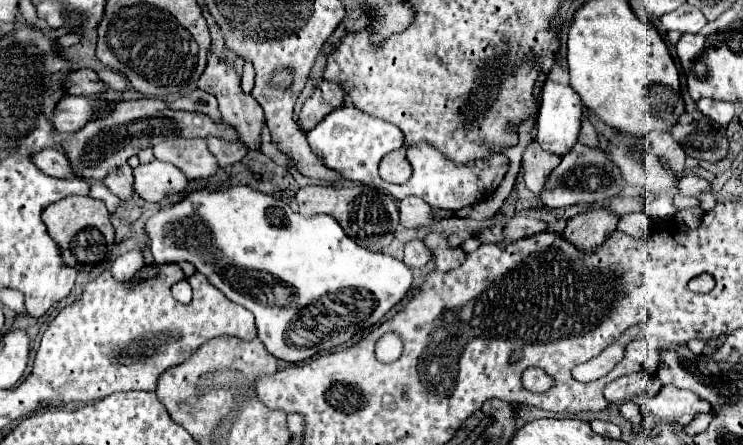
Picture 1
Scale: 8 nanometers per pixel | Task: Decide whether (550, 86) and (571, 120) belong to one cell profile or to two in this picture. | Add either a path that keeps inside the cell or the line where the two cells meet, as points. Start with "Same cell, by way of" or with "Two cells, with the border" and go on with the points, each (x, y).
Same cell, by way of (551, 113)

